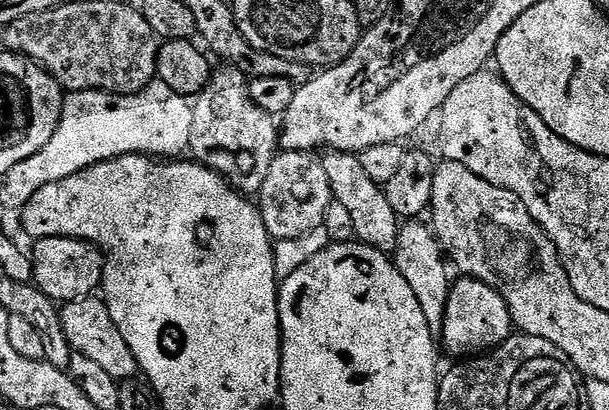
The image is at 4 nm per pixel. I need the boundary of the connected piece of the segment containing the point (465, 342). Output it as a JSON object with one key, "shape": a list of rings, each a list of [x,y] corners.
{"shape":[[[460,278],[451,285],[445,306],[442,348],[456,358],[475,358],[500,347],[513,335],[514,325],[509,318],[504,299],[480,280]]]}

